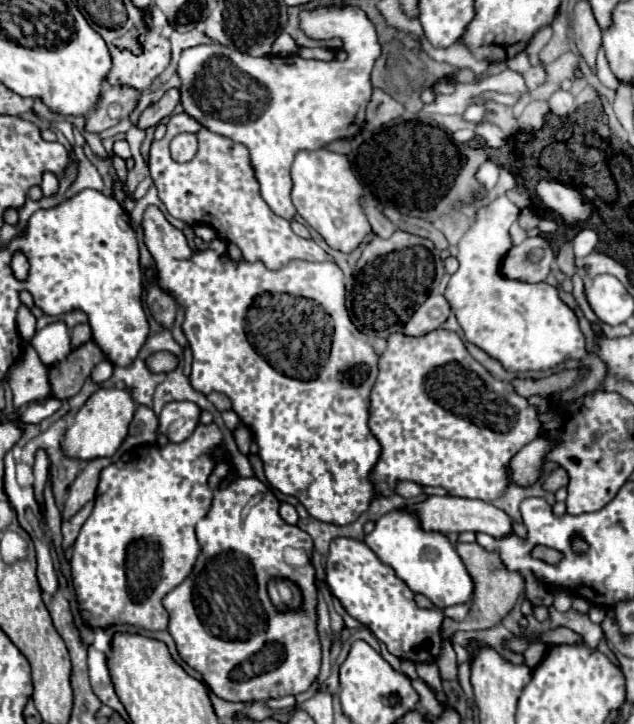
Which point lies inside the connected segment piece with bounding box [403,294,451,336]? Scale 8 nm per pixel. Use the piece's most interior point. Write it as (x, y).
(435, 310)

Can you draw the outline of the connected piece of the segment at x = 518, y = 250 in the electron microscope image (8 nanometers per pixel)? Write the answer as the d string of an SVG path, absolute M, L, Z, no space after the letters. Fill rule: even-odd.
M535 236L535 238L527 238L525 242L521 242L519 246L513 246L505 260L503 260L503 274L511 280L523 280L523 282L543 282L547 278L547 274L551 272L551 264L553 264L553 250L551 244L545 236ZM533 248L543 248L545 250L545 258L541 258L537 264L527 260L527 254Z

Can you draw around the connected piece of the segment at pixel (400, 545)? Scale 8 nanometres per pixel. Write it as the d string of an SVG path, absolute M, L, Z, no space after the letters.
M393 510L377 520L375 530L363 540L377 558L391 566L395 574L413 590L427 596L437 608L453 606L471 600L473 582L461 562L455 546L441 532L423 530L419 516L413 510Z

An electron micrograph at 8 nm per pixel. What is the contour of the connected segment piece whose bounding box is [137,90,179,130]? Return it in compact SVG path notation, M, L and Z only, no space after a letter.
M169 90L165 92L155 104L151 104L139 118L139 128L151 128L151 126L157 126L163 118L171 116L173 114L173 108L179 104L179 92L175 90Z

